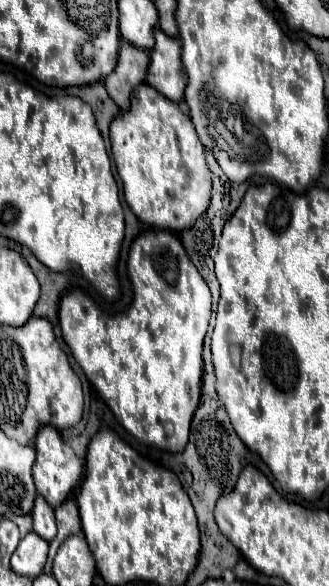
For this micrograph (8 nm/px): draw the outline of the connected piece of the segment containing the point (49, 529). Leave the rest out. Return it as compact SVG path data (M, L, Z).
M37 496L35 498L35 506L31 512L33 518L33 530L43 538L43 540L53 540L55 538L55 516L53 516L53 508L45 502L45 498Z

